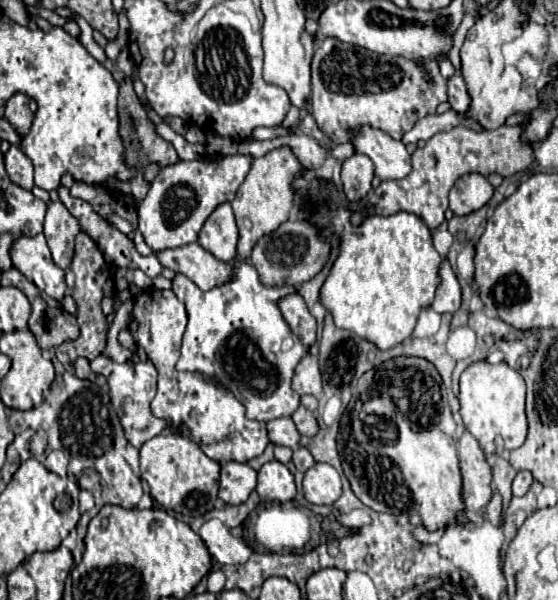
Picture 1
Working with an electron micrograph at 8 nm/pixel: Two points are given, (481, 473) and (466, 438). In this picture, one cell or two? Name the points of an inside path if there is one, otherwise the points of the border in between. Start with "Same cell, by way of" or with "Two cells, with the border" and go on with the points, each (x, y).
Same cell, by way of (472, 455)

